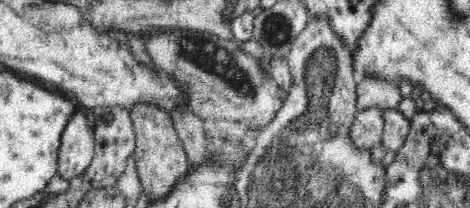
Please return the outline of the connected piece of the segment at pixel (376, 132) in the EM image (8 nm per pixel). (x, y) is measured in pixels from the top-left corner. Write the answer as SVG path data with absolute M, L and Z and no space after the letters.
M377 107L359 109L350 127L349 137L357 148L370 150L381 143L383 130L383 110Z

